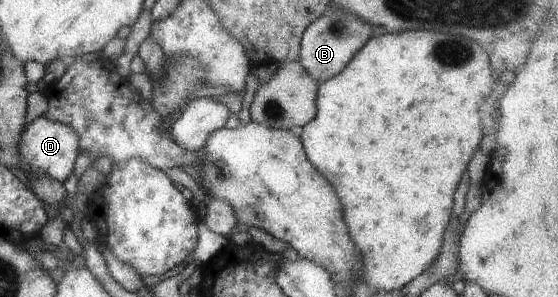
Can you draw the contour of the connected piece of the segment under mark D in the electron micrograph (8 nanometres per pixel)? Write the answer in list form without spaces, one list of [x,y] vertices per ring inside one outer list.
[[[38,117],[26,126],[20,143],[17,145],[18,155],[22,157],[20,168],[29,176],[46,175],[60,183],[64,183],[73,173],[75,162],[79,156],[79,138],[72,127],[64,123],[50,121],[46,117]]]

